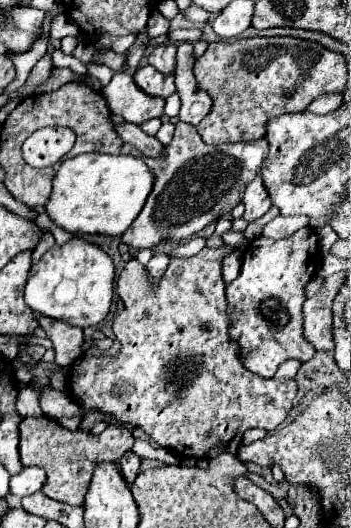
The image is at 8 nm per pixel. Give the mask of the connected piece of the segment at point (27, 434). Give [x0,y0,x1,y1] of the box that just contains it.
[20,418,132,506]

